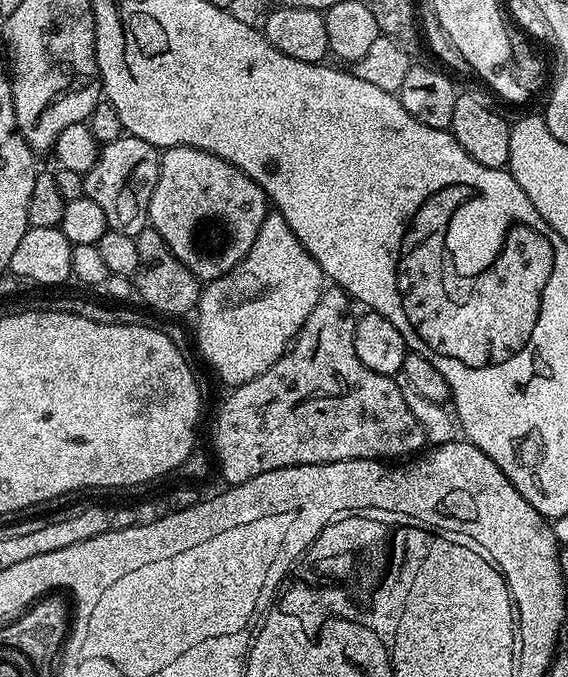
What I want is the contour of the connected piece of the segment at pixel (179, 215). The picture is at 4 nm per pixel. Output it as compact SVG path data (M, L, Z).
M166 148L160 152L160 173L148 211L150 226L162 234L174 258L178 258L178 262L182 262L182 266L190 269L201 282L218 279L246 258L269 211L270 204L264 191L230 162L203 152L201 148Z

